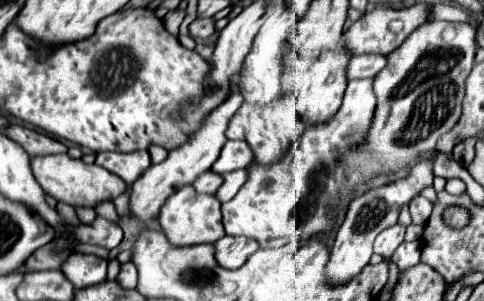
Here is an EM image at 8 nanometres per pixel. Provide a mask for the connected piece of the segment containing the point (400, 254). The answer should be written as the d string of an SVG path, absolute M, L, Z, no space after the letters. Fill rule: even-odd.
M419 240L403 242L403 244L395 250L395 254L393 254L393 260L395 260L397 266L399 266L399 272L405 270L405 268L411 268L411 264L419 264L419 252L421 252Z

